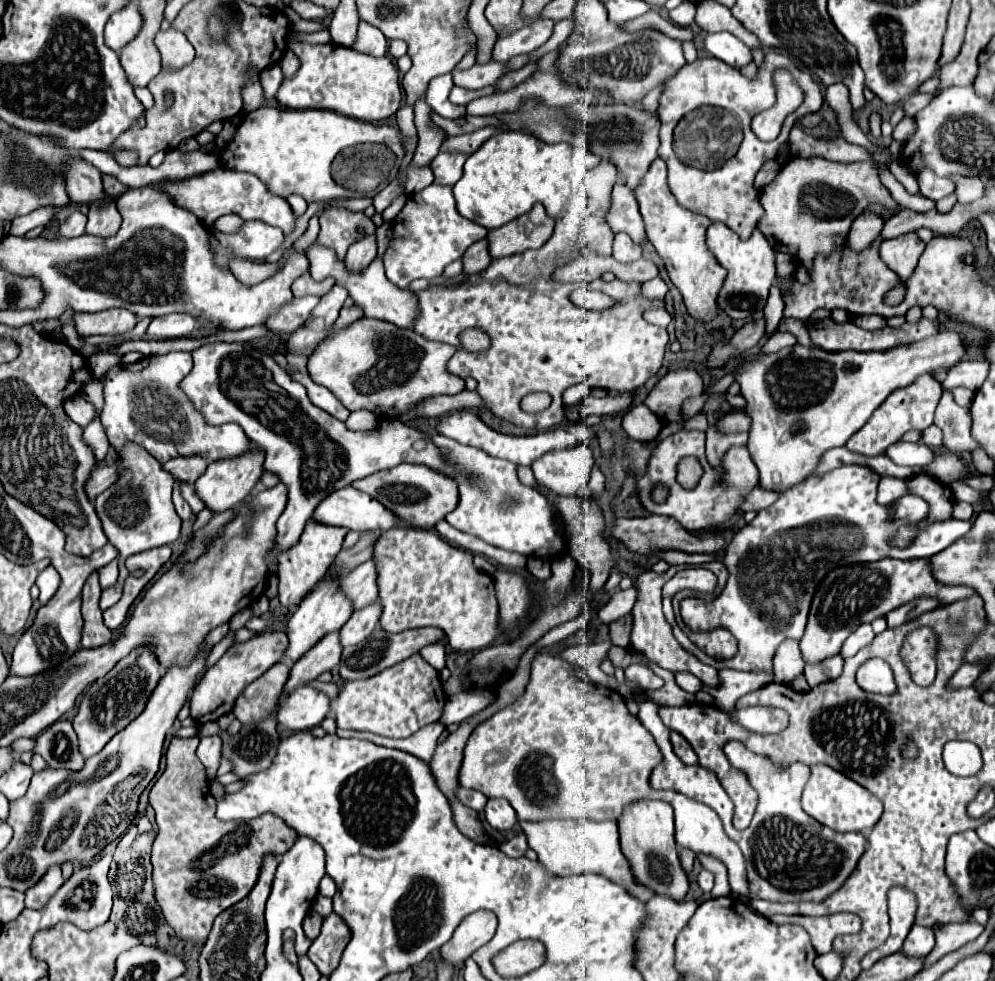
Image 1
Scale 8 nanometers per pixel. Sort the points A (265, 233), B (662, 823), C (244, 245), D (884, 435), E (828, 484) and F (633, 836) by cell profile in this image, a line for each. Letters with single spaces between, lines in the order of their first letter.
A C
B F
D
E

